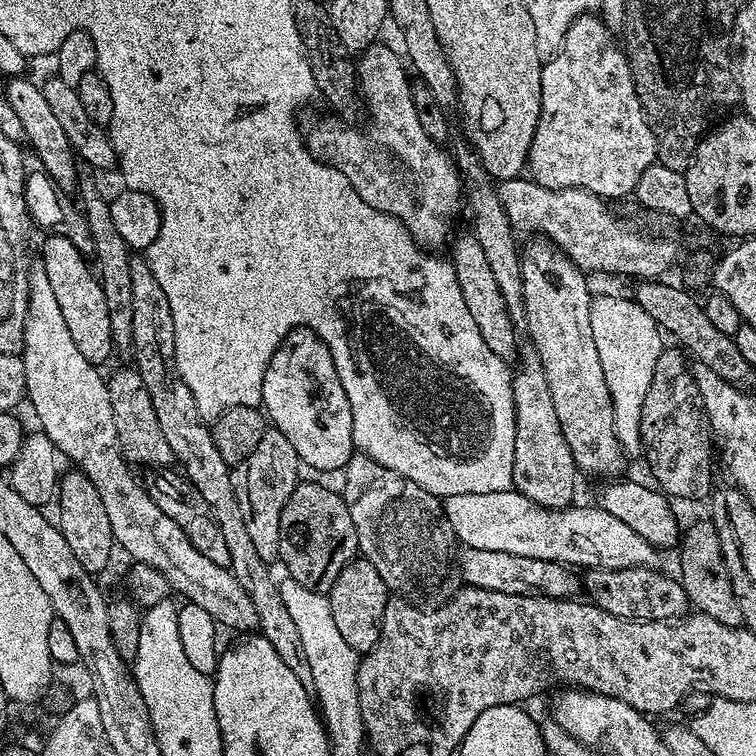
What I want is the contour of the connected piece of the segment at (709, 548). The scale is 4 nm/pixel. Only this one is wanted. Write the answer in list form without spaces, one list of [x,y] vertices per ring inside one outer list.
[[[711,519],[696,520],[688,529],[683,529],[678,540],[680,548],[680,585],[686,590],[689,605],[699,615],[714,618],[714,622],[722,622],[722,626],[739,628],[744,623],[742,606],[738,606],[738,598],[734,594],[734,586],[730,582],[730,574],[726,570],[726,558],[722,554],[722,542],[718,538],[718,530]]]

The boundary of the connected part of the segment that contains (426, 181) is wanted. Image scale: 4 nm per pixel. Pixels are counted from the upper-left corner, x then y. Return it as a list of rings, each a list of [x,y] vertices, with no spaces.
[[[377,42],[371,44],[359,57],[360,90],[366,101],[367,115],[372,115],[368,136],[360,128],[312,128],[306,132],[306,147],[314,159],[346,174],[354,190],[358,190],[362,202],[374,206],[374,210],[396,216],[398,222],[407,226],[408,233],[421,248],[440,250],[436,248],[443,246],[444,239],[445,244],[449,239],[448,227],[452,224],[452,215],[460,208],[460,198],[462,202],[462,177],[449,149],[435,144],[427,136],[426,130],[422,130],[422,125],[418,122],[418,110],[412,101],[410,76],[404,73],[406,64],[401,53],[397,49],[396,52],[387,48],[384,42]]]

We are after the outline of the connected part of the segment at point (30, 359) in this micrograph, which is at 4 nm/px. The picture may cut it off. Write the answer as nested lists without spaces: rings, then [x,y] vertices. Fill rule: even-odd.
[[[40,262],[33,263],[28,269],[28,313],[24,327],[24,346],[22,349],[24,373],[26,374],[27,403],[32,403],[36,416],[40,419],[39,427],[48,435],[50,442],[60,451],[61,457],[73,460],[79,471],[86,473],[90,482],[94,482],[94,490],[98,490],[98,498],[102,498],[102,506],[106,506],[106,514],[110,518],[110,530],[113,541],[120,544],[133,557],[135,563],[154,566],[154,570],[162,570],[166,574],[166,582],[173,593],[176,592],[185,601],[194,606],[202,606],[210,618],[214,618],[217,625],[233,628],[236,634],[248,634],[257,627],[254,602],[242,590],[238,578],[234,578],[231,568],[223,568],[210,562],[202,550],[194,547],[194,542],[186,534],[170,514],[166,514],[154,502],[151,491],[136,481],[133,469],[125,460],[120,449],[118,430],[114,422],[114,406],[112,405],[112,390],[107,379],[100,377],[101,369],[95,364],[86,361],[78,344],[74,342],[70,329],[66,326],[65,315],[58,306],[57,296],[53,293],[49,279]]]

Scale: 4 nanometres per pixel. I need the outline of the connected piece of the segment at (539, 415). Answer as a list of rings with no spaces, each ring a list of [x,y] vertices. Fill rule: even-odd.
[[[530,342],[519,349],[512,374],[512,389],[516,415],[512,479],[515,491],[543,508],[567,508],[573,503],[578,469],[574,454],[570,454],[570,446],[566,446],[566,434],[562,434],[562,426],[558,426],[554,398],[550,398],[550,386],[546,386],[546,370]]]

